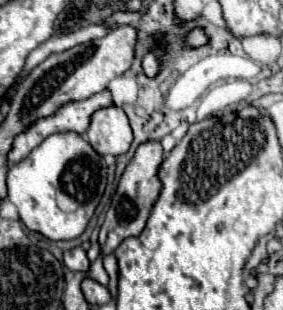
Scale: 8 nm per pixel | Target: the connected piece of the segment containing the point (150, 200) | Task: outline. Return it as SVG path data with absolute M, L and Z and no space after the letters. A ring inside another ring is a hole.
M146 142L146 144L140 144L132 162L128 164L126 172L122 174L122 180L118 184L118 190L114 194L114 208L116 210L108 210L106 212L106 218L104 218L104 224L100 228L100 236L98 236L98 242L100 242L100 252L106 256L106 254L112 254L116 250L116 246L128 238L128 236L140 236L140 232L144 230L146 226L146 218L158 198L158 192L160 192L160 180L156 176L158 172L158 166L160 162L164 160L164 154L162 154L162 146L158 142Z

